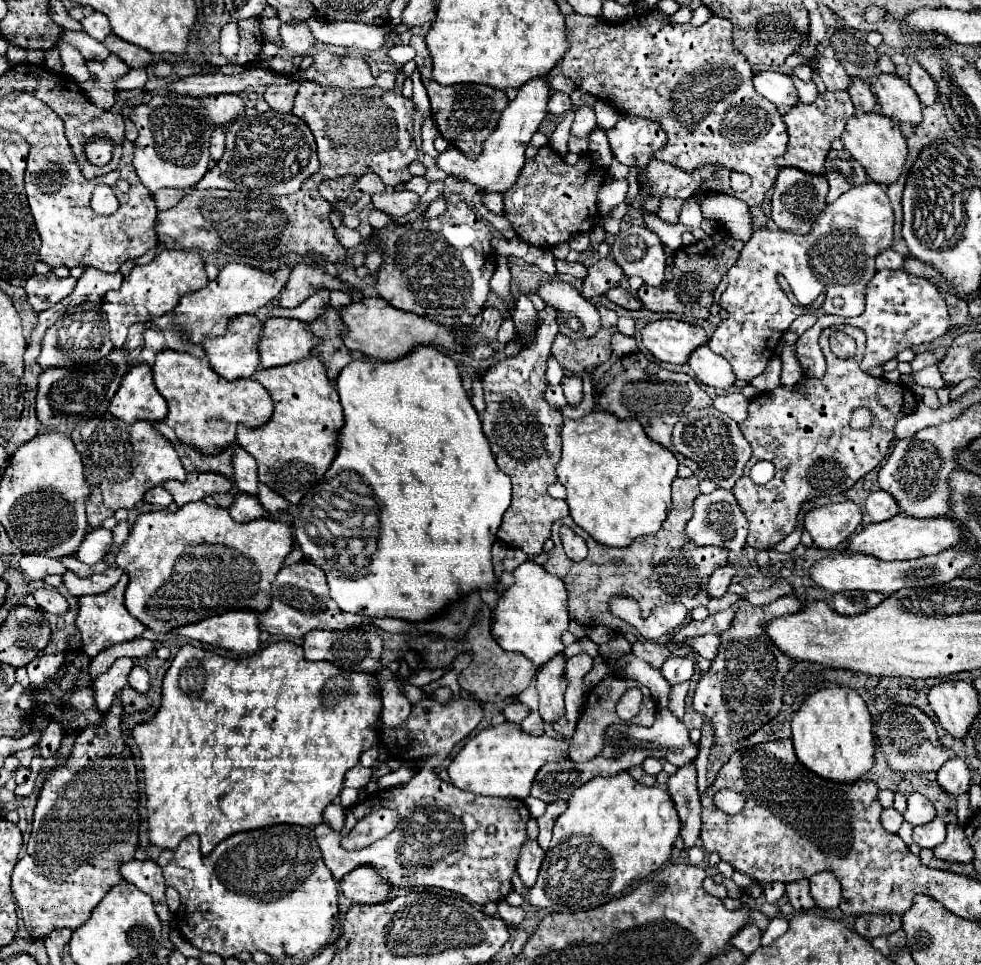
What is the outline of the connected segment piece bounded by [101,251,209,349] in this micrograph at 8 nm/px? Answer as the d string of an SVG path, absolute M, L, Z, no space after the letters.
M161 251L145 267L133 267L133 271L123 277L121 289L107 291L101 301L101 309L105 311L109 327L111 327L113 345L117 349L123 349L125 339L127 339L127 329L133 323L153 321L153 319L173 311L181 295L205 287L207 281L209 279L205 273L205 263L197 251Z

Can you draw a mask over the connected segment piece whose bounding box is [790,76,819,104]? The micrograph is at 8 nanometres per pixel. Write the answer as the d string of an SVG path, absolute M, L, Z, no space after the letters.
M796 76L790 77L798 91L798 95L802 103L809 104L816 100L819 92L815 83L812 80L802 81Z

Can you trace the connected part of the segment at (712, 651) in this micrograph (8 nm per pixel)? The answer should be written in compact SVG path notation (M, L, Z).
M709 633L709 635L697 635L693 639L686 642L687 647L697 651L701 657L713 661L717 657L717 649L721 645L721 637L719 633Z

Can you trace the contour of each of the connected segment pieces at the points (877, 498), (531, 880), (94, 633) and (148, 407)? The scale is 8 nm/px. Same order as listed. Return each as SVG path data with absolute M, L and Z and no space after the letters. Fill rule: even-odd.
M881 489L869 493L869 497L865 501L865 509L867 509L873 523L887 521L887 519L891 519L893 515L899 513L897 503L893 501L893 497L889 497L889 493L885 493Z
M527 841L523 845L519 859L517 859L517 873L519 873L525 889L531 889L535 885L543 857L545 857L545 851L537 845L537 841Z
M121 575L121 579L117 581L117 585L113 589L109 589L107 593L101 595L89 595L89 597L79 597L79 613L75 619L77 629L81 631L83 637L83 649L85 653L89 653L89 657L95 657L101 649L107 649L115 643L123 643L123 641L131 641L143 635L143 631L147 629L141 621L137 621L123 603L123 593L127 587L127 575Z
M137 365L123 377L119 391L115 393L109 413L125 423L145 420L163 421L167 415L167 401L153 385L149 365Z

